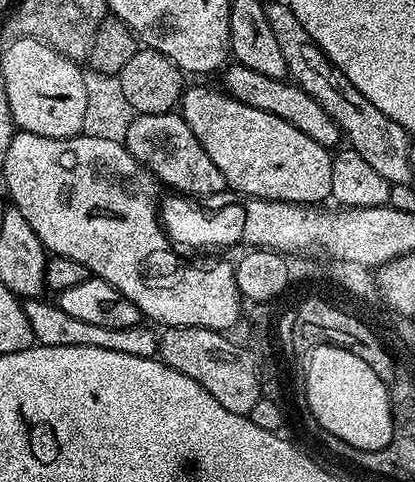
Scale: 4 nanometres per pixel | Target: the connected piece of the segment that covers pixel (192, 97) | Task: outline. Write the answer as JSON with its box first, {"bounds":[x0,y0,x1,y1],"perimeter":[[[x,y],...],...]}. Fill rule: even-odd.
{"bounds":[182,85,333,206],"perimeter":[[[204,85],[185,88],[182,116],[190,131],[194,131],[194,139],[202,143],[202,151],[222,171],[229,190],[245,193],[248,199],[264,198],[308,206],[331,198],[333,154],[329,150],[314,143],[298,127],[286,123],[286,119],[258,111],[216,89],[207,89]]]}

